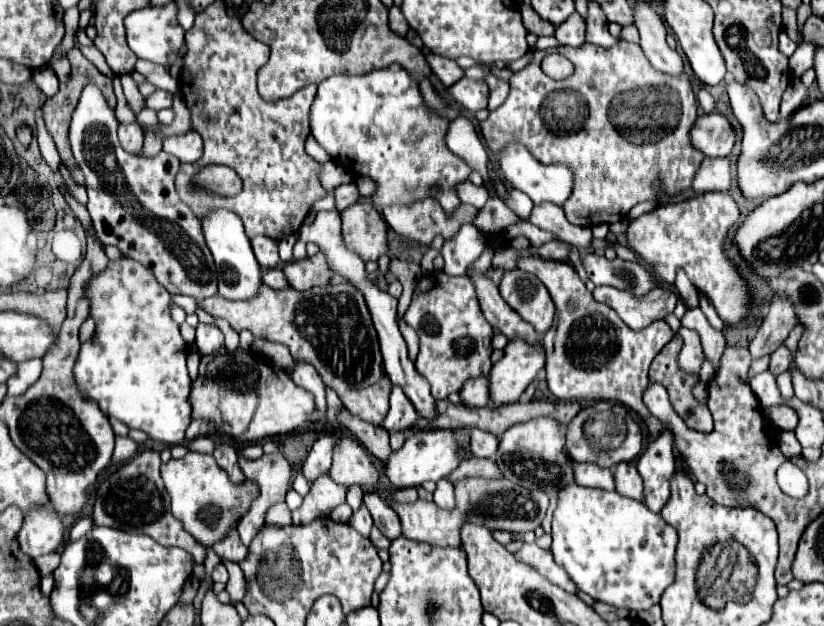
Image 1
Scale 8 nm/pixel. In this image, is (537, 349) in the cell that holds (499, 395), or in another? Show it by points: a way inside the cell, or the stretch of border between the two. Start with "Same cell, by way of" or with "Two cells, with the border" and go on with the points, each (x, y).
Same cell, by way of (511, 391), (526, 374)

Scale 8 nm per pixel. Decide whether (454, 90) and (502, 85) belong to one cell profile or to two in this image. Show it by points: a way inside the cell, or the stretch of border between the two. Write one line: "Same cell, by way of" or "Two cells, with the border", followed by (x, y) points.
Two cells, with the border (483, 80), (486, 83), (486, 86), (488, 86), (489, 88), (489, 100), (487, 109)

